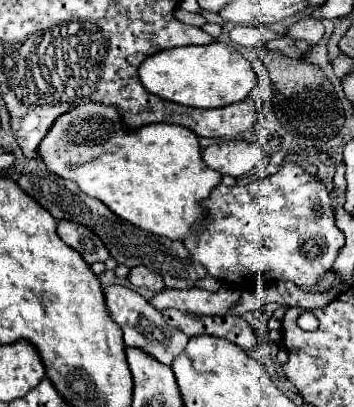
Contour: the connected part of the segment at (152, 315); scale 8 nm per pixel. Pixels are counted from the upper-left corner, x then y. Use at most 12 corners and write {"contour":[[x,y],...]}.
{"contour":[[103,288],[127,346],[171,364],[189,336],[169,328],[139,292]]}

